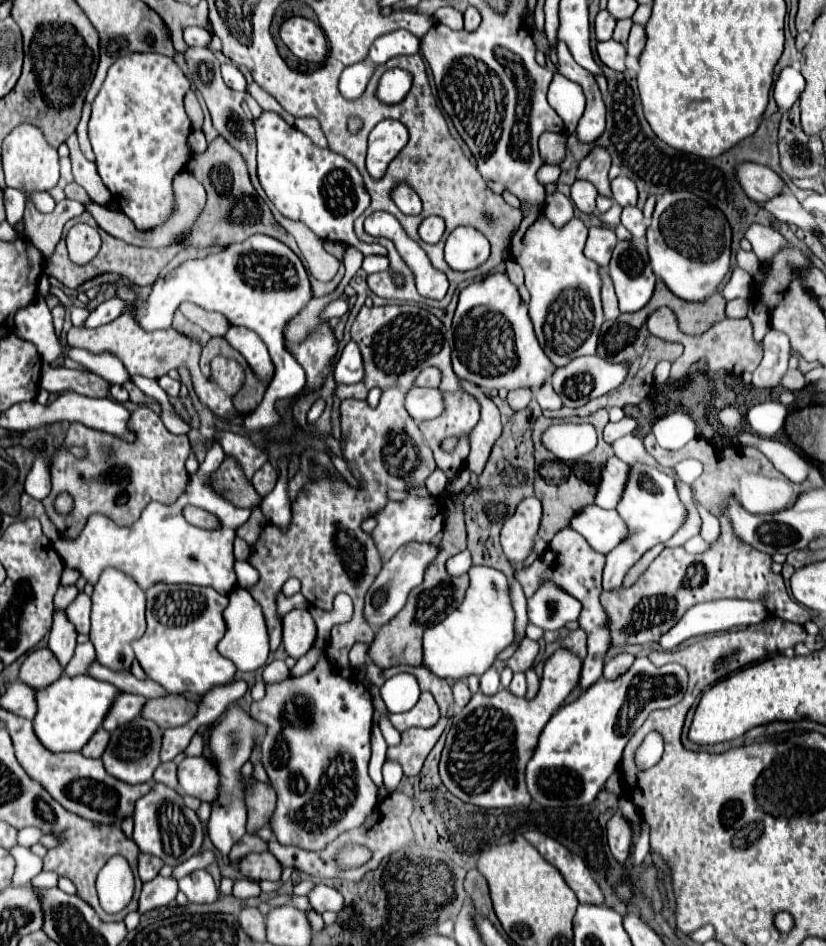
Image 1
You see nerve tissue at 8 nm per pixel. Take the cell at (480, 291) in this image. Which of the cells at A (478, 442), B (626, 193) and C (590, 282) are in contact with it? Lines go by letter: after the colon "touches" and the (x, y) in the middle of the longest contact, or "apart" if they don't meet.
A: touches (475, 384)
B: apart
C: touches (537, 339)

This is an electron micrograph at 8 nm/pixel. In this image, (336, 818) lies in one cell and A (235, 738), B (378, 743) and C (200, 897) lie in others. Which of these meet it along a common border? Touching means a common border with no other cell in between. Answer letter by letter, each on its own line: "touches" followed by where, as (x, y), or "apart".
A: touches (262, 723)
B: touches (370, 756)
C: apart

